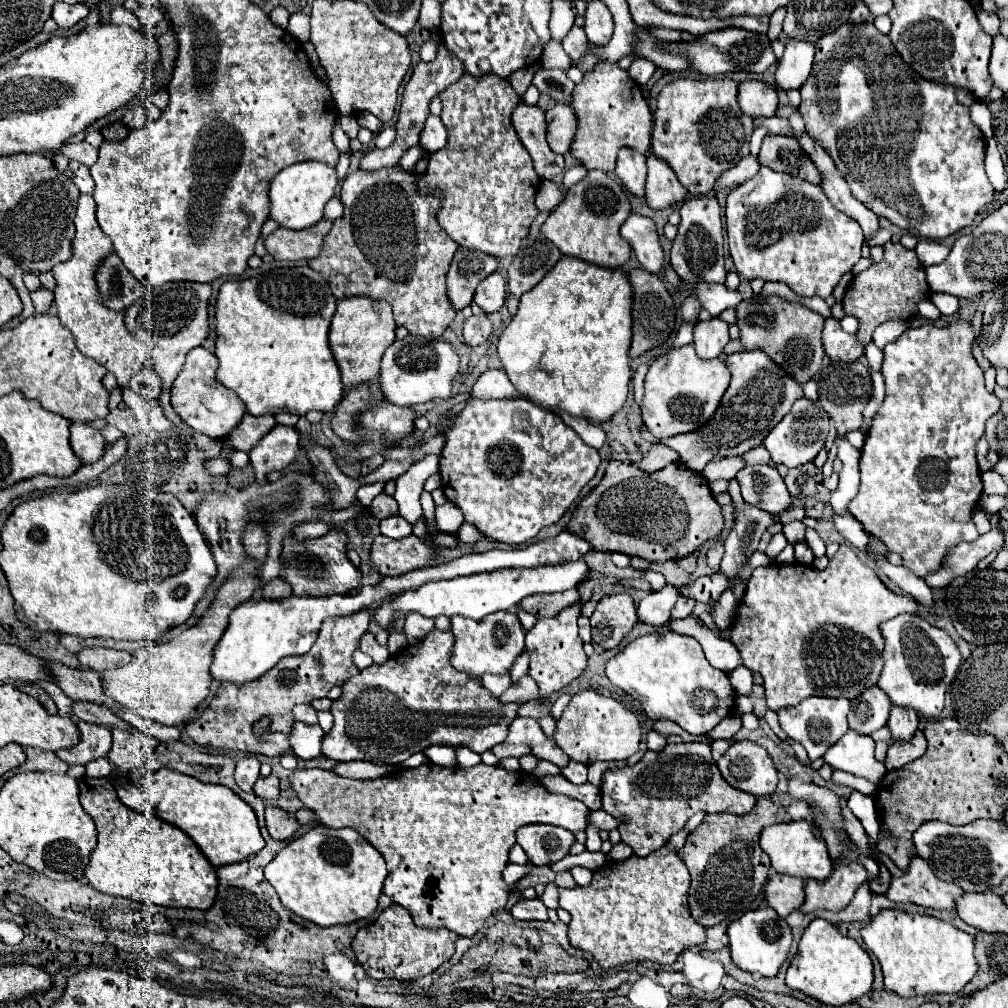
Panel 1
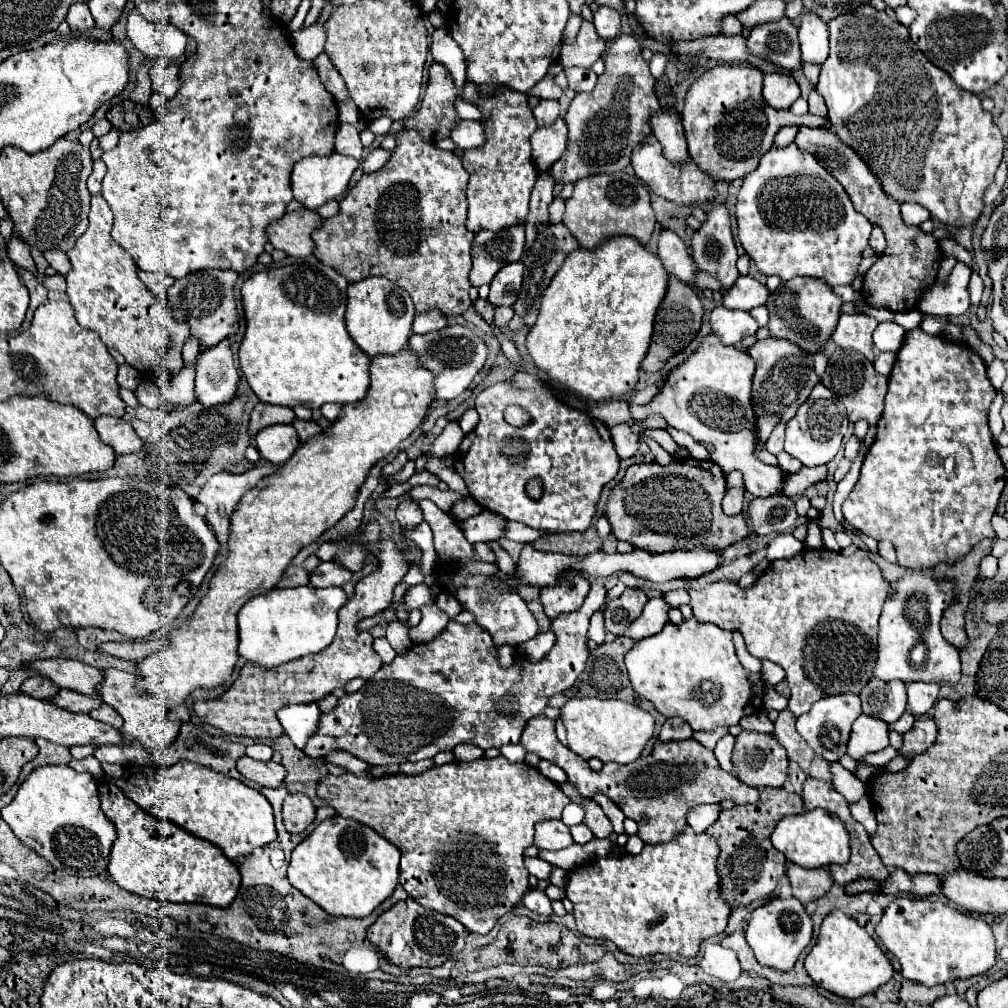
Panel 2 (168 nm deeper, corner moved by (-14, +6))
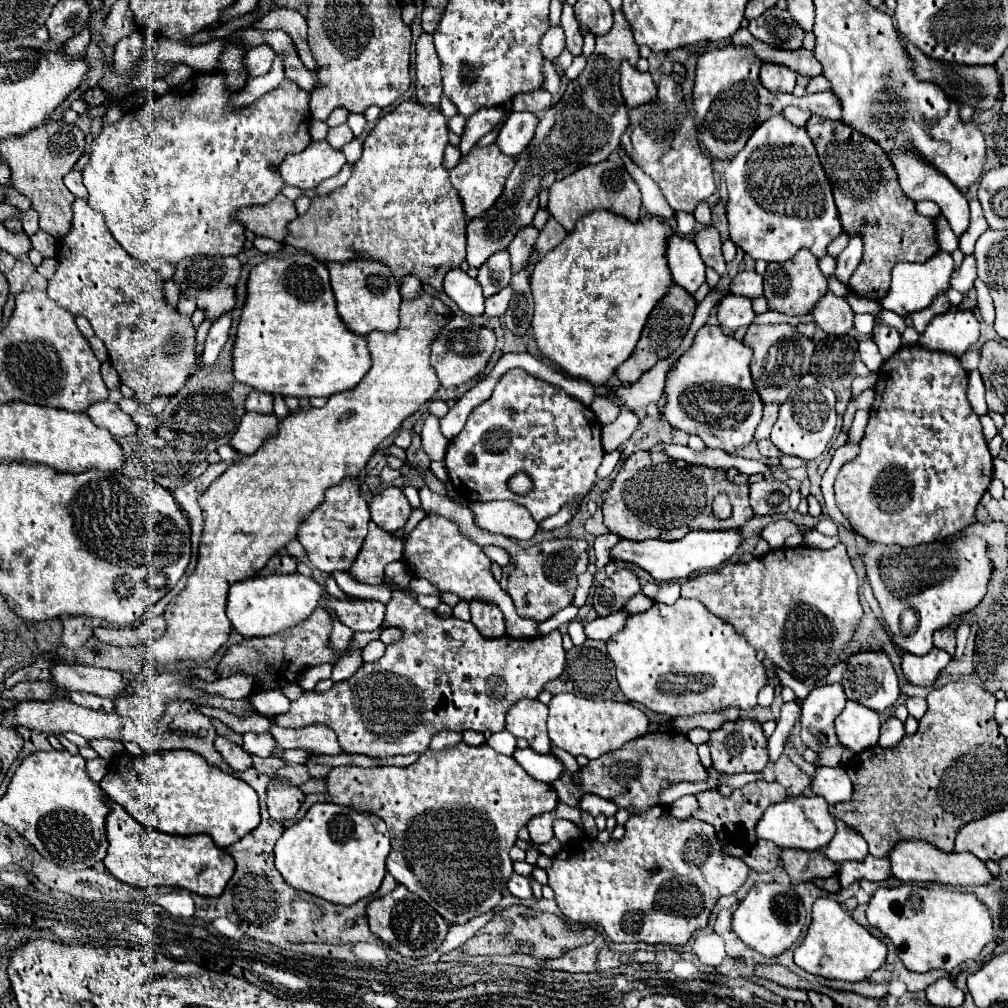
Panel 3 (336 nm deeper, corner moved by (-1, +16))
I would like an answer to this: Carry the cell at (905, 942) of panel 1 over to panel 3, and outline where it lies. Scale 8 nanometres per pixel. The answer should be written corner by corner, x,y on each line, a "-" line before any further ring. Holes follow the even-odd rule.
914,882
896,888
878,888
868,904
866,918
892,940
900,960
912,972
950,972
966,960
974,960
992,940
992,918
986,906
972,894
942,884
920,886

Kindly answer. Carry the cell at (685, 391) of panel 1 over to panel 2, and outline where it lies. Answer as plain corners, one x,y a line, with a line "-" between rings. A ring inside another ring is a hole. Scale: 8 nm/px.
707,334
703,338
703,342
699,344
699,348
667,374
665,384
659,388
659,392
653,396
651,402
647,402
643,406
631,404
631,416
635,420
643,420
649,414
663,416
669,426
691,434
697,442
713,444
715,452
711,454
711,460
715,464
719,464
725,474
731,470
741,470
747,492
751,492
757,498
779,496
779,494
783,494
783,486
785,486
783,470
779,466
767,466
753,456
753,450
755,450
755,418
753,418
753,410
751,410
753,372
755,372
755,362
749,358
749,354
745,350
739,350
735,346
723,346
715,334

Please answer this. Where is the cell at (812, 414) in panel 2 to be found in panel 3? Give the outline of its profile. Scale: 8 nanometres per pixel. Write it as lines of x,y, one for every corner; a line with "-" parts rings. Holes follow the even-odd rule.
812,374
802,376
798,388
790,392
788,400
780,406
780,416
772,428
770,440
774,446
780,448
782,454
798,456
804,460
814,460
824,454
828,448
834,428
836,428
836,408
834,408
836,396
830,388
818,384
818,380

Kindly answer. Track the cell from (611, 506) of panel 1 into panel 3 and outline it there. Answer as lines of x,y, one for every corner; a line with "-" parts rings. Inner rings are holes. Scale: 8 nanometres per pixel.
638,450
626,458
612,488
604,494
604,524
610,532
628,540
680,540
690,530
728,530
742,528
752,516
748,502
748,484
734,484
726,478
726,470
692,466
684,460
674,460
666,452
-
726,492
732,500
732,516
718,520
712,514
712,498

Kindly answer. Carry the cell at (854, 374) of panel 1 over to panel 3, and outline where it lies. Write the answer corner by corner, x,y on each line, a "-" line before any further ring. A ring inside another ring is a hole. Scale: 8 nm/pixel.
852,334
828,336
816,344
812,356
812,376
836,392
836,412
844,414
852,396
850,384
856,376
868,376
870,370
858,356
858,340

